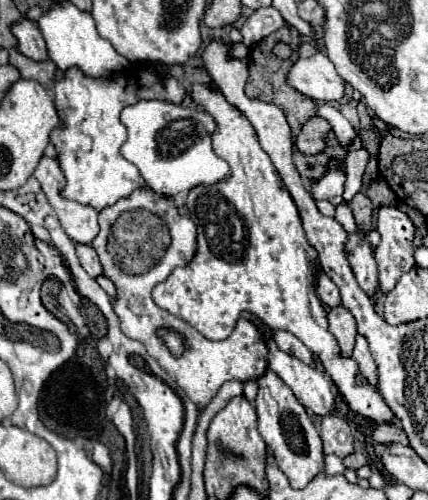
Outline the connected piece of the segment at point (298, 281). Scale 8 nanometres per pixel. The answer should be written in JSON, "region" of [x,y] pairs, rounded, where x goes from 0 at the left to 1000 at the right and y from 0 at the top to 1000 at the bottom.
{"region":[[[456,166],[446,174],[446,198],[456,210],[474,214],[502,238],[507,258],[493,270],[498,302],[521,322],[535,326],[540,350],[498,370],[451,374],[437,386],[432,418],[442,422],[446,442],[460,450],[460,502],[456,502],[456,514],[432,534],[404,538],[404,546],[357,578],[357,602],[371,614],[390,618],[400,630],[437,642],[470,670],[498,682],[512,682],[540,670],[563,622],[582,622],[600,630],[633,658],[666,658],[685,666],[731,706],[745,710],[764,750],[778,758],[806,806],[829,826],[848,830],[853,838],[871,838],[876,846],[900,846],[900,842],[923,846],[918,822],[904,814],[904,806],[895,802],[895,794],[886,790],[876,774],[867,770],[834,774],[829,766],[834,726],[825,718],[801,718],[792,710],[787,682],[764,658],[764,622],[736,586],[736,562],[741,562],[736,554],[745,546],[736,494],[717,486],[717,470],[699,438],[699,418],[689,414],[689,402],[680,398],[680,386],[671,382],[661,358],[652,358],[652,346],[643,342],[629,310],[605,294],[605,282],[596,278],[596,258],[586,254],[582,238],[554,214],[540,214],[540,206],[521,198],[521,190],[512,190],[512,178],[502,174],[502,166],[488,166],[488,170]]]}

